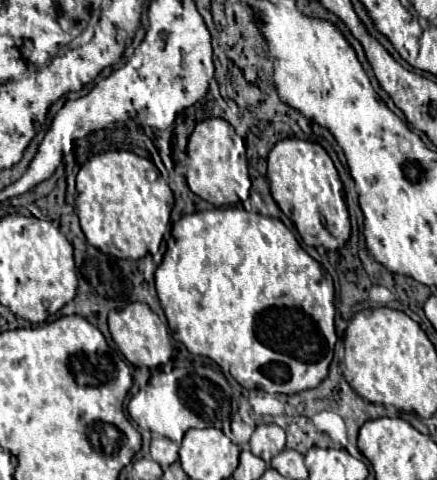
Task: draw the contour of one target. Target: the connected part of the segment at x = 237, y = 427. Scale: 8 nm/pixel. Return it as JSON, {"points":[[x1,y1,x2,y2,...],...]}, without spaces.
{"points":[[233,421,231,423,231,431,233,431,233,437,235,437,235,443,239,445,239,447,247,447,247,443,249,443,249,437,251,437,251,433,253,433,253,427,249,427,249,425,245,425,243,421]]}

